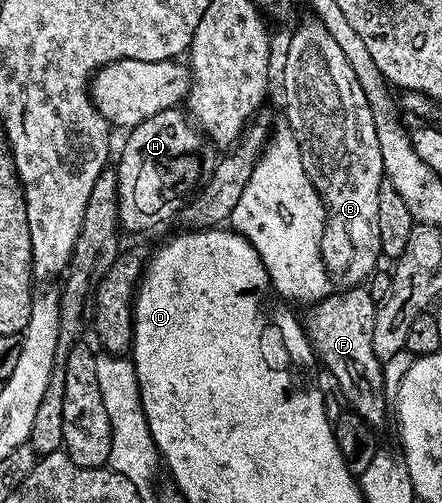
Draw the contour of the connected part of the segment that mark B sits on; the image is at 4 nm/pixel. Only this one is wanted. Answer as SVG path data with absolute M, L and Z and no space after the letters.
M306 16L306 19L295 28L294 35L291 36L290 43L286 46L286 63L282 66L282 90L286 93L286 114L284 114L284 118L294 130L296 140L300 144L300 156L304 160L304 172L308 176L308 180L312 180L316 192L322 197L323 204L326 205L326 227L322 237L322 262L326 266L326 272L337 285L339 282L339 287L361 287L370 275L379 269L378 260L380 261L383 257L380 246L379 221L377 219L379 213L377 193L380 192L380 184L384 179L380 140L378 139L378 129L374 123L374 113L364 96L364 88L360 88L360 80L356 80L356 72L352 72L352 68L348 64L348 56L344 56L344 52L340 52L340 44L336 44L336 40L332 40L332 32L328 32L328 28L324 28L320 19Z

